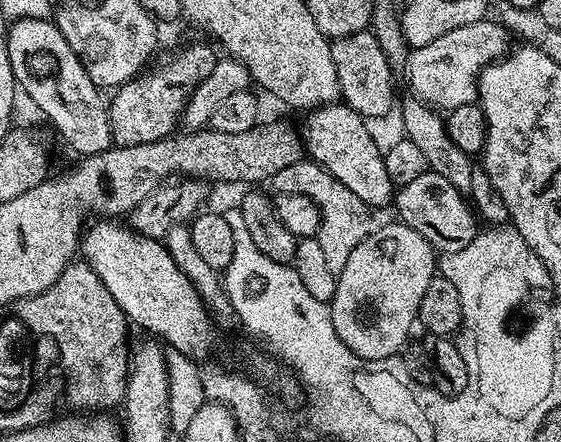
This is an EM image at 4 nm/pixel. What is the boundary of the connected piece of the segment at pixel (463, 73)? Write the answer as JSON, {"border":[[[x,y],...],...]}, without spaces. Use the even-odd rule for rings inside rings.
{"border":[[[485,18],[478,22],[470,22],[470,26],[458,26],[458,30],[449,30],[442,38],[434,38],[434,42],[426,42],[426,46],[409,51],[406,61],[408,84],[412,87],[411,95],[437,110],[451,110],[458,106],[475,104],[478,100],[480,75],[486,66],[504,59],[510,51],[510,34],[495,19]]]}

